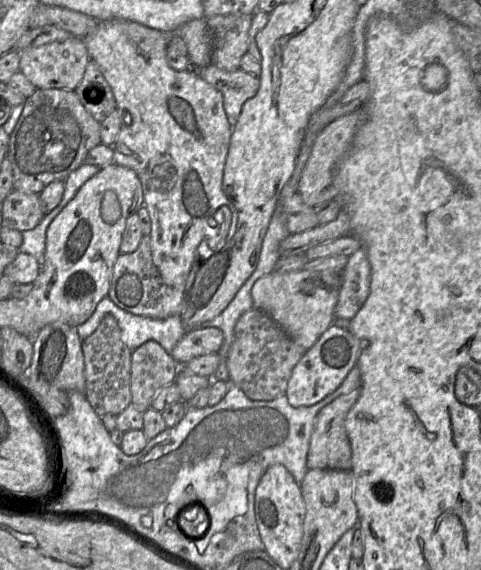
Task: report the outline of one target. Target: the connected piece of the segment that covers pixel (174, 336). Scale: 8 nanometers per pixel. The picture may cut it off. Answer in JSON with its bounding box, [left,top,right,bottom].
[76,296,186,355]

